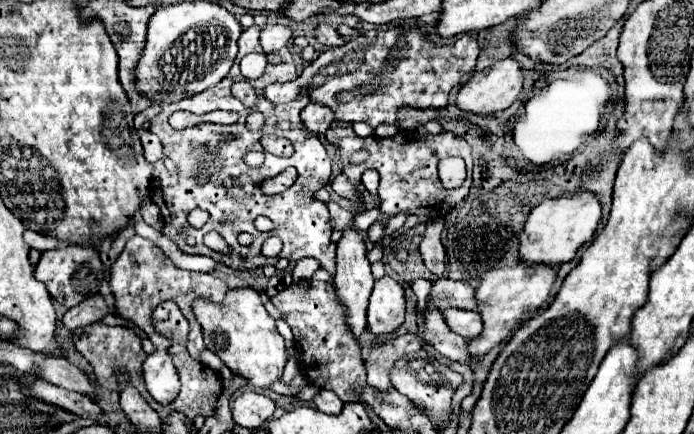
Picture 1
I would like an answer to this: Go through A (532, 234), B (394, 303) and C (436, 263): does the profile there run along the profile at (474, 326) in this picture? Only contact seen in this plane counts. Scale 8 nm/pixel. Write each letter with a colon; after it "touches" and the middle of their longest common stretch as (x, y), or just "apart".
A: apart
B: apart
C: apart

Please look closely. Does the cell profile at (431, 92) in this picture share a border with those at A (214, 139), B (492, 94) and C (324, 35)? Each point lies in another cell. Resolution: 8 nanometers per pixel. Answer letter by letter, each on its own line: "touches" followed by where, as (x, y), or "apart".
A: touches (288, 101)
B: touches (467, 78)
C: touches (333, 46)

